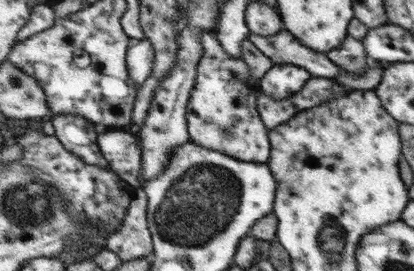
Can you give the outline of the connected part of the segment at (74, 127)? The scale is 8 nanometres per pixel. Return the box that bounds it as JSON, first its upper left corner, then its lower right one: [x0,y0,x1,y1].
[51,113,113,169]

